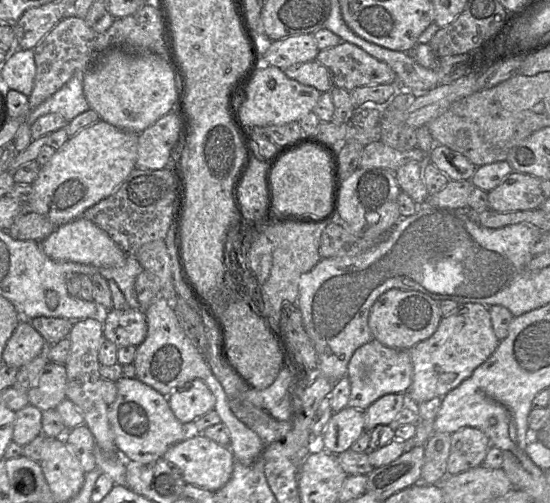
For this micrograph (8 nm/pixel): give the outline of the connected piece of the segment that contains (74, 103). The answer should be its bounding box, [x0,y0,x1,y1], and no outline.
[26,71,90,125]

